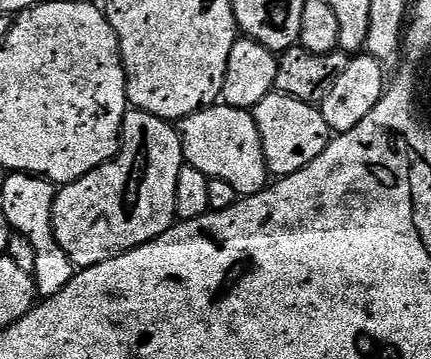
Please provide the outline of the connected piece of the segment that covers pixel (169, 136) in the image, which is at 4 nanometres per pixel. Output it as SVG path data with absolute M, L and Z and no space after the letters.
M134 109L128 110L127 116L123 118L123 133L118 155L110 159L105 165L93 169L93 173L89 173L72 183L60 186L55 196L55 204L53 205L53 229L55 230L55 236L61 245L61 249L65 249L65 253L71 258L76 268L82 269L84 267L92 267L93 265L101 265L101 261L109 261L113 257L124 255L125 252L132 251L134 247L140 247L142 243L151 243L157 237L161 237L161 233L165 233L171 227L174 227L177 222L175 218L177 173L181 173L184 165L183 146L179 140L179 133L174 122L157 117L153 113L145 113L144 111L136 111Z

